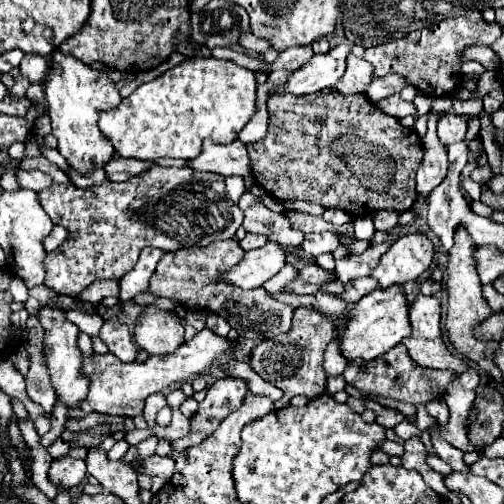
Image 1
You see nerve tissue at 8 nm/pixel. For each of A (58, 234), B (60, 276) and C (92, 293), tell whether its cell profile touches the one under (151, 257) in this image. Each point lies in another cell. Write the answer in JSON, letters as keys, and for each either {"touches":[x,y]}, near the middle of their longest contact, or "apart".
{"A":"apart","B":{"touches":[139,256]},"C":{"touches":[119,288]}}

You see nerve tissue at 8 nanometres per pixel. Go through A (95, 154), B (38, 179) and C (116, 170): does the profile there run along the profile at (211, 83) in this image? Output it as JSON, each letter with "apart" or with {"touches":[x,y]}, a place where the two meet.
{"A":{"touches":[99,128]},"B":"apart","C":{"touches":[133,158]}}

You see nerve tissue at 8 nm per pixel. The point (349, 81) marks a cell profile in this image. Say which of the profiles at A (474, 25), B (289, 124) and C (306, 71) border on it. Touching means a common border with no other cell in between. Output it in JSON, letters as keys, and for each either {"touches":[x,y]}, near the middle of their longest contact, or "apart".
{"A":{"touches":[371,65]},"B":{"touches":[345,94]},"C":{"touches":[343,72]}}

